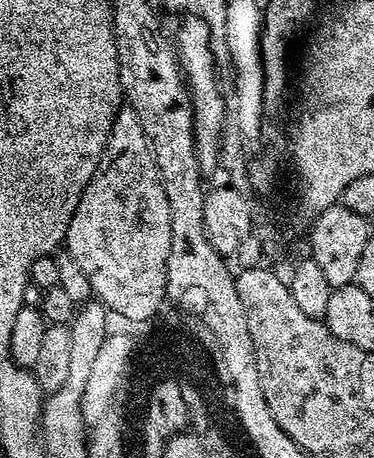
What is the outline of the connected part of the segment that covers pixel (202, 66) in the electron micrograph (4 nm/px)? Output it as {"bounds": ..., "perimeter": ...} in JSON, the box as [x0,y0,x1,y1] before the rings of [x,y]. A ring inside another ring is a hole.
{"bounds":[174,16,230,172],"perimeter":[[[184,16],[179,20],[180,27],[174,30],[174,45],[180,59],[180,69],[192,98],[194,116],[194,136],[196,137],[196,155],[200,169],[211,172],[217,169],[221,138],[226,127],[224,117],[229,117],[230,110],[224,107],[224,94],[220,91],[220,78],[216,75],[216,54],[212,51],[212,31],[209,19],[204,16]]]}

